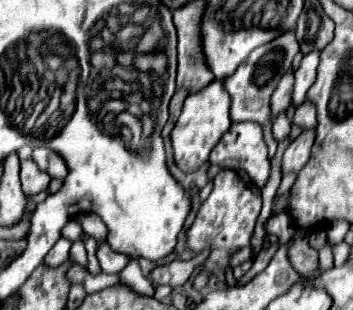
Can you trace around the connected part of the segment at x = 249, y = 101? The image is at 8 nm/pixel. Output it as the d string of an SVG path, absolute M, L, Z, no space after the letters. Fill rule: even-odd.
M287 31L279 35L279 39L273 39L265 47L259 47L249 55L247 61L243 61L237 71L223 81L223 89L231 97L231 119L233 121L255 121L263 127L264 141L268 147L269 160L271 161L276 153L278 143L272 135L271 123L271 93L275 91L279 79L283 73L291 67L293 57L299 51L299 43L295 39L295 31Z

